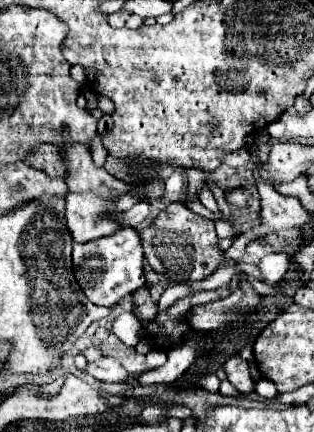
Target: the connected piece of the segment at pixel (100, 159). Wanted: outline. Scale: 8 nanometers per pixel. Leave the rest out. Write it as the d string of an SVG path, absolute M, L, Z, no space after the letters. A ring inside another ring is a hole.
M97 134L95 136L95 144L91 146L93 148L93 162L95 162L95 166L103 166L103 162L105 162L105 158L107 158L107 150L103 150L103 144L101 144L101 136Z

